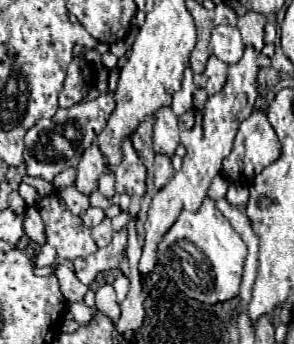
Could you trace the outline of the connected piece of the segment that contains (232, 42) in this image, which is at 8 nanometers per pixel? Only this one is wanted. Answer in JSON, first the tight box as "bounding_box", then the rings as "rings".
{"bounding_box":[211,25,245,65],"rings":[[[217,25],[211,31],[211,45],[213,45],[215,57],[225,61],[227,65],[237,63],[243,57],[243,49],[245,49],[239,29],[231,25]]]}

